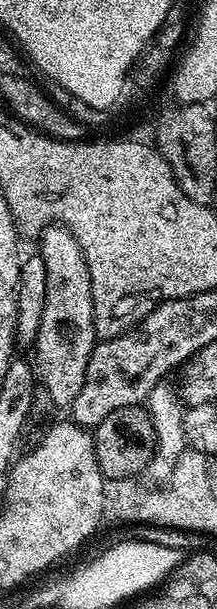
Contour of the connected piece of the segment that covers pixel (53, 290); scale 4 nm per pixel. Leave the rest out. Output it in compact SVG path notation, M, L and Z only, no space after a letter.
M52 224L45 227L38 242L38 253L42 254L45 260L45 312L41 312L41 328L35 337L33 365L42 389L43 386L47 389L48 396L57 405L67 408L81 392L81 384L85 384L85 368L91 363L91 353L97 341L95 321L93 320L93 292L89 280L89 268L85 264L85 256L81 252L73 232L69 232L67 226Z

